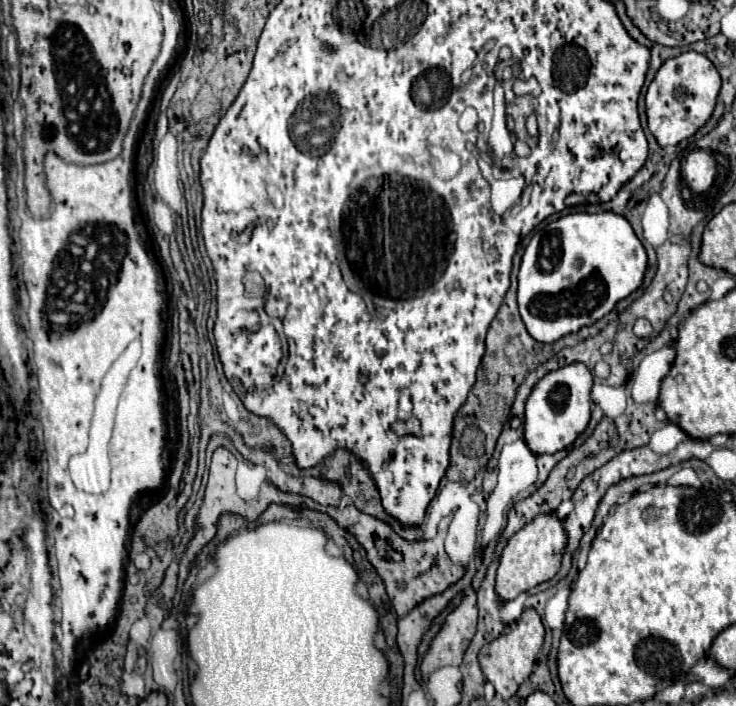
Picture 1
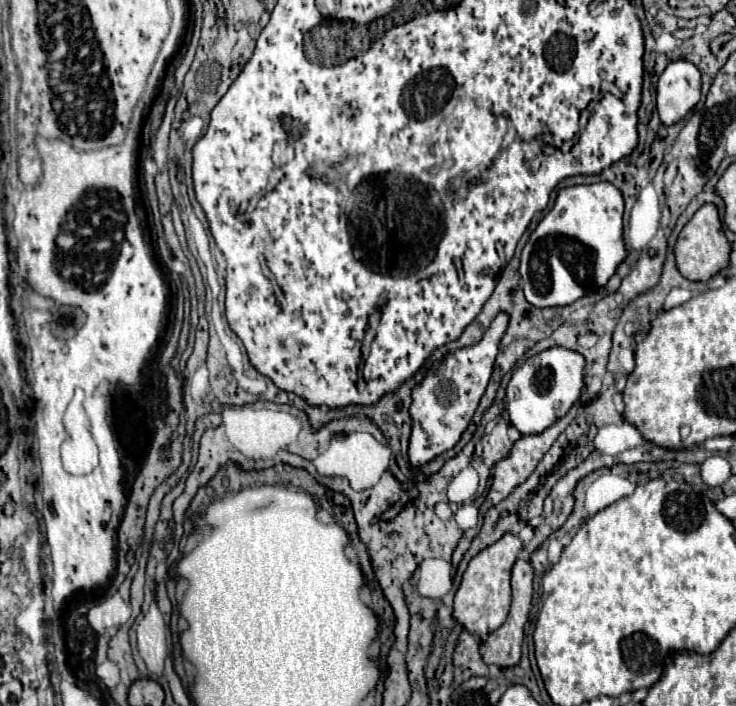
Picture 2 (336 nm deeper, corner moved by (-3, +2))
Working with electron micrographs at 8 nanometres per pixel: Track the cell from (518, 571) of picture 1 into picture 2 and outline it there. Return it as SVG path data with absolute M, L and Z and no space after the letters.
M504 535L494 545L482 549L472 561L468 563L462 583L454 597L454 611L452 617L472 635L486 637L488 633L496 631L508 615L508 601L510 601L510 571L522 549L522 541L518 535Z

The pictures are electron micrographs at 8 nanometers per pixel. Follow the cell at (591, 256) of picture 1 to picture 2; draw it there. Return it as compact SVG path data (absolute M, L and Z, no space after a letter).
M608 181L592 185L572 185L558 191L554 207L532 231L528 243L522 249L520 275L524 279L524 295L536 307L564 307L576 299L596 293L614 275L616 267L626 259L626 247L622 241L622 193Z

